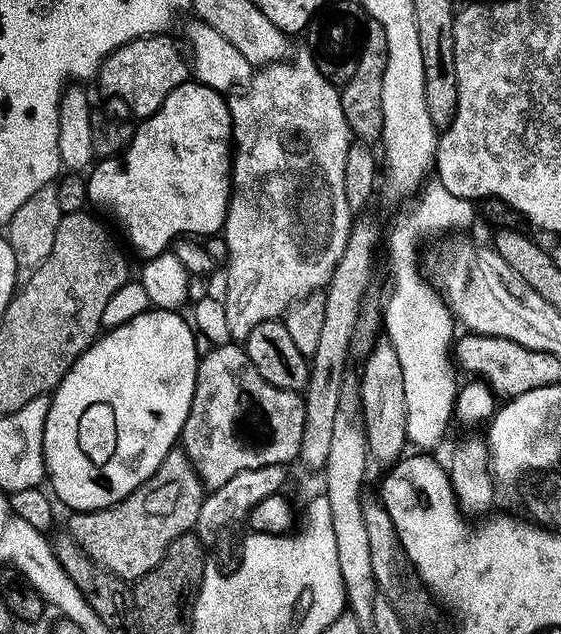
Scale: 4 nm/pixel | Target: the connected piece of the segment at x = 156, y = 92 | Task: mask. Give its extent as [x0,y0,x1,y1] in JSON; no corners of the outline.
[97,34,189,118]

